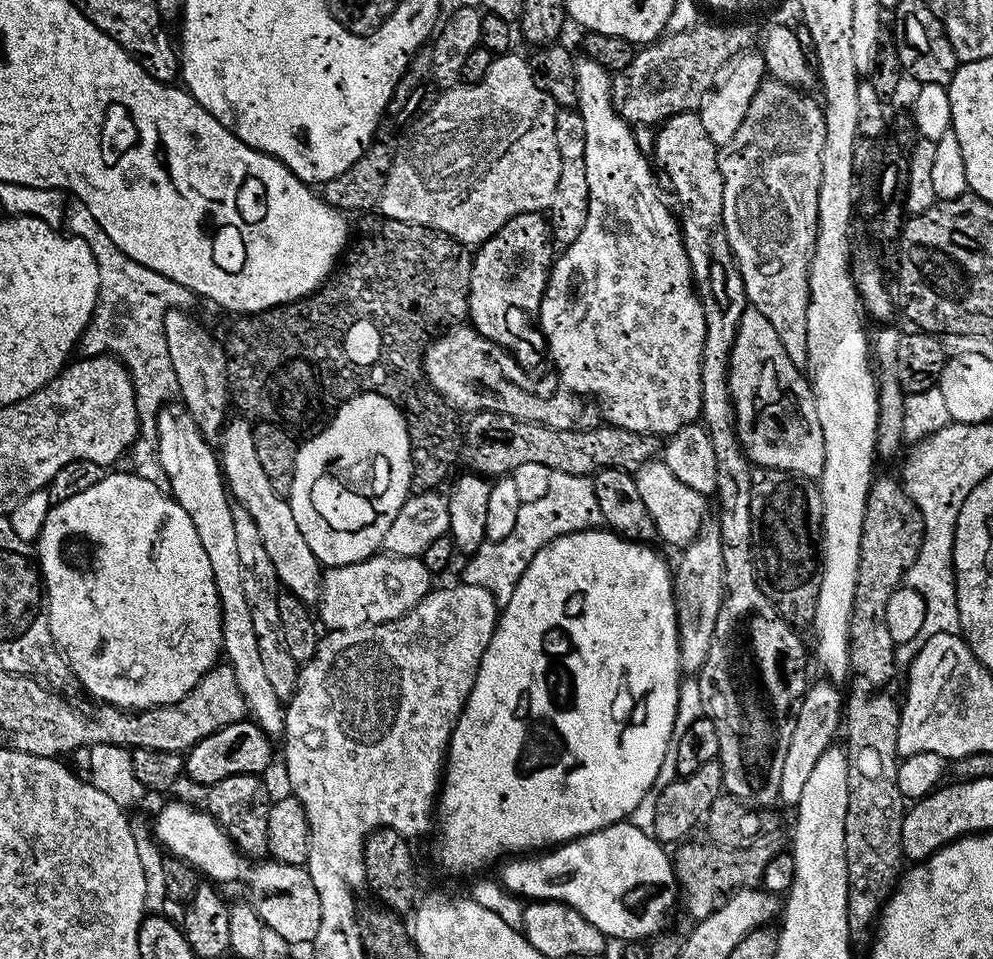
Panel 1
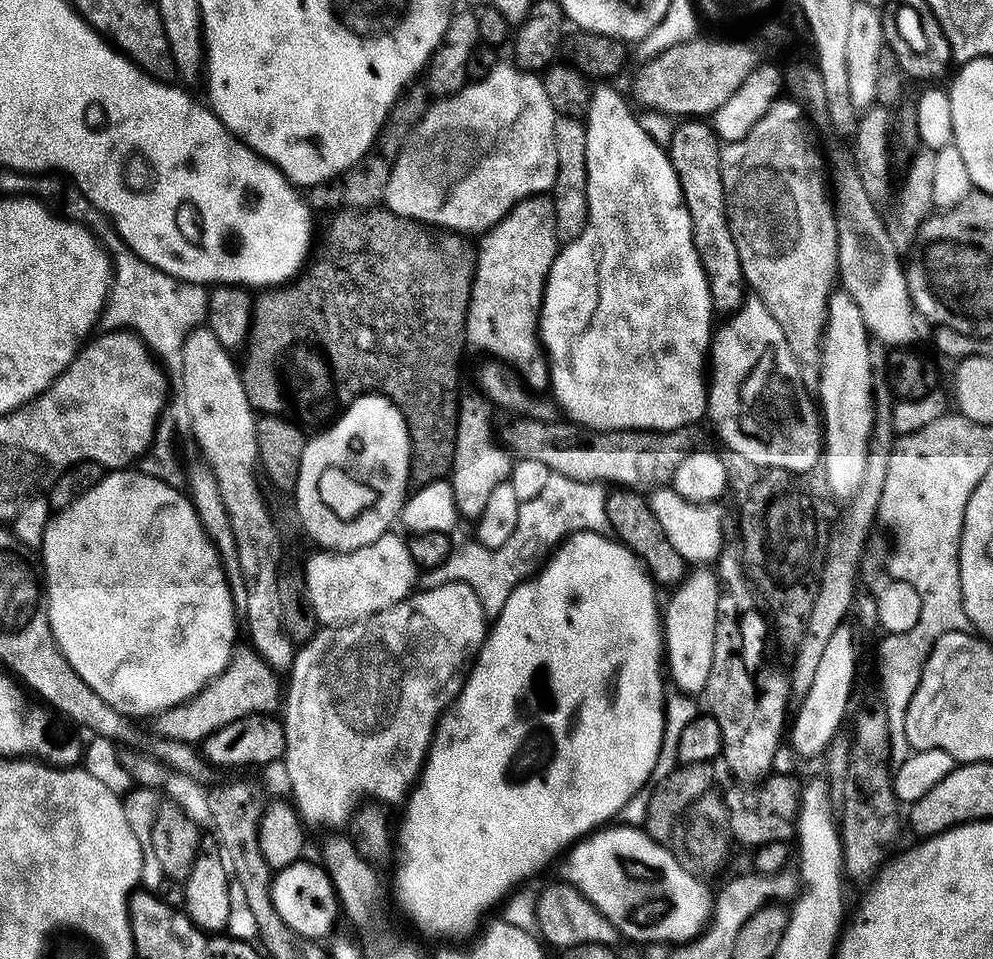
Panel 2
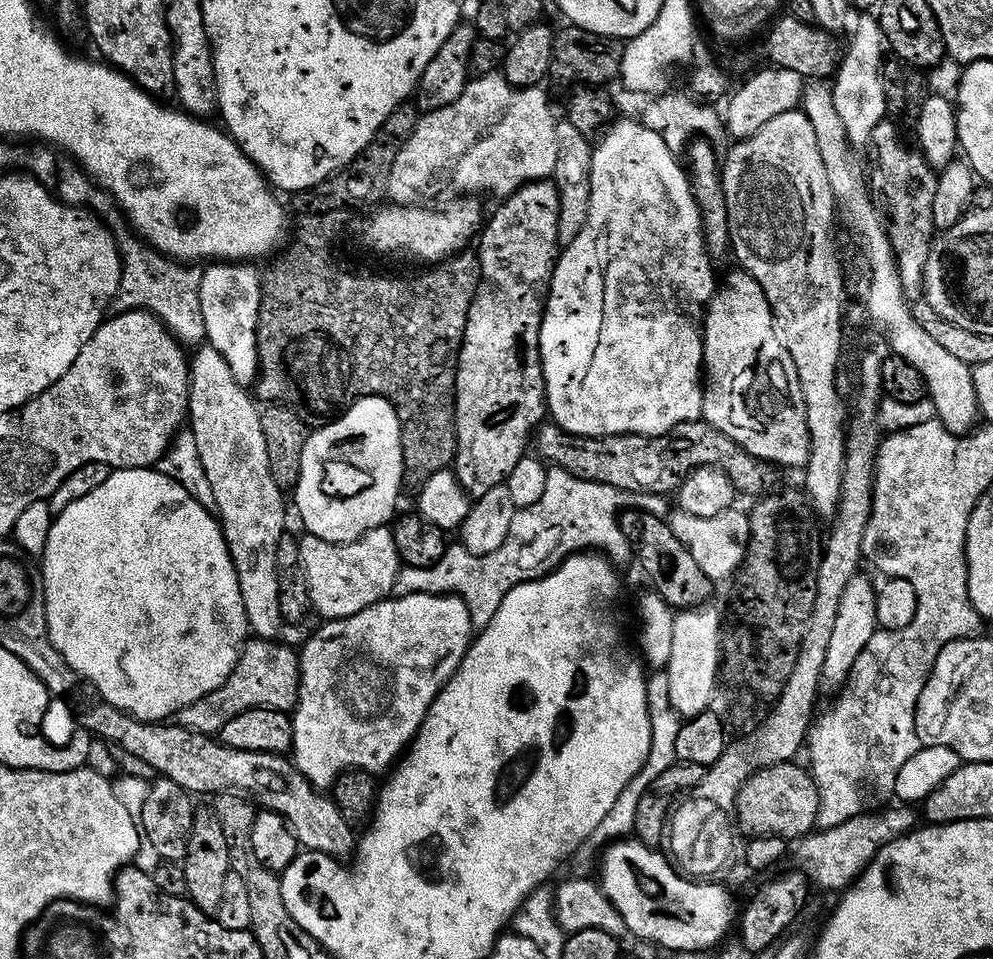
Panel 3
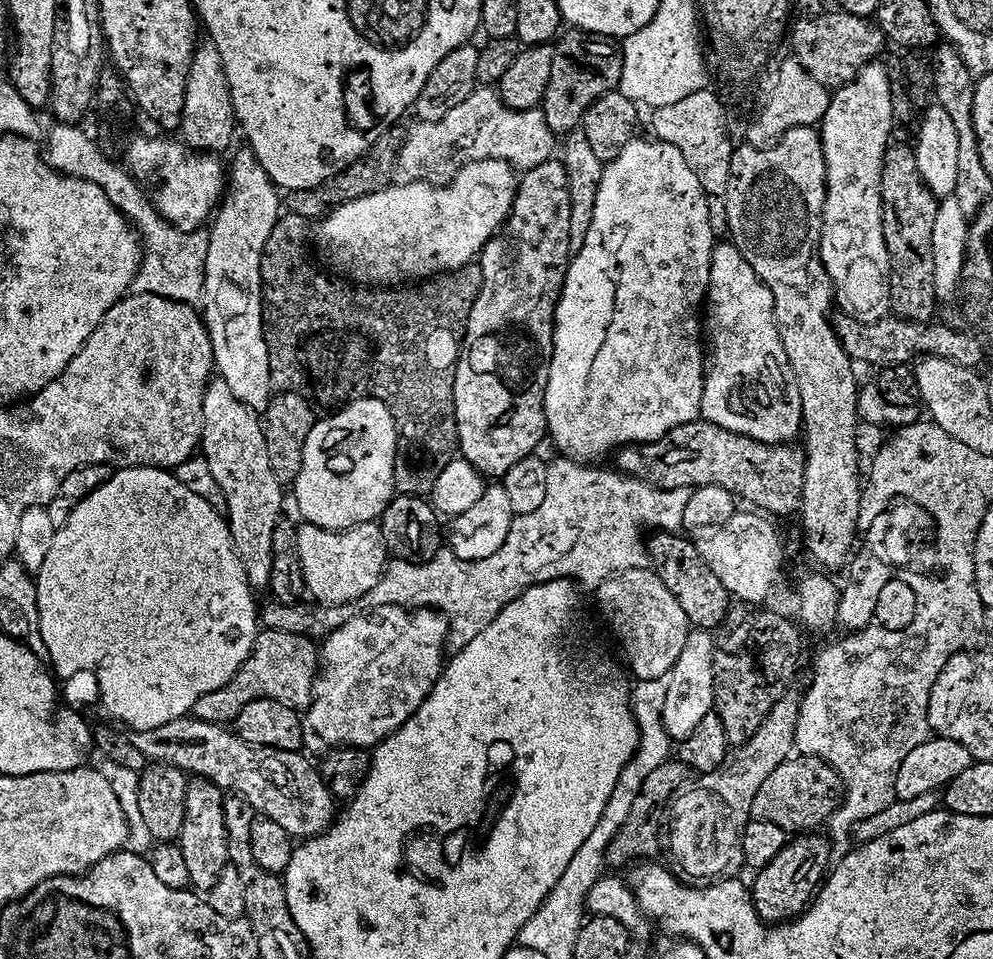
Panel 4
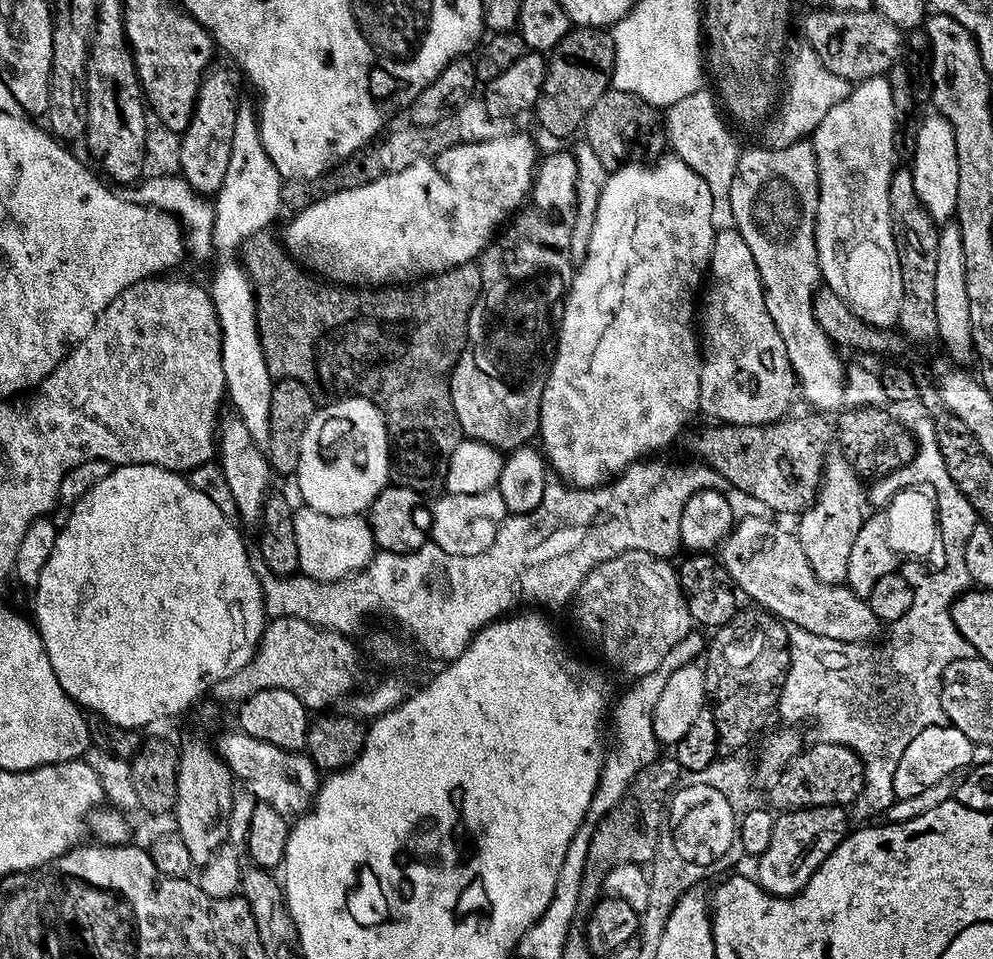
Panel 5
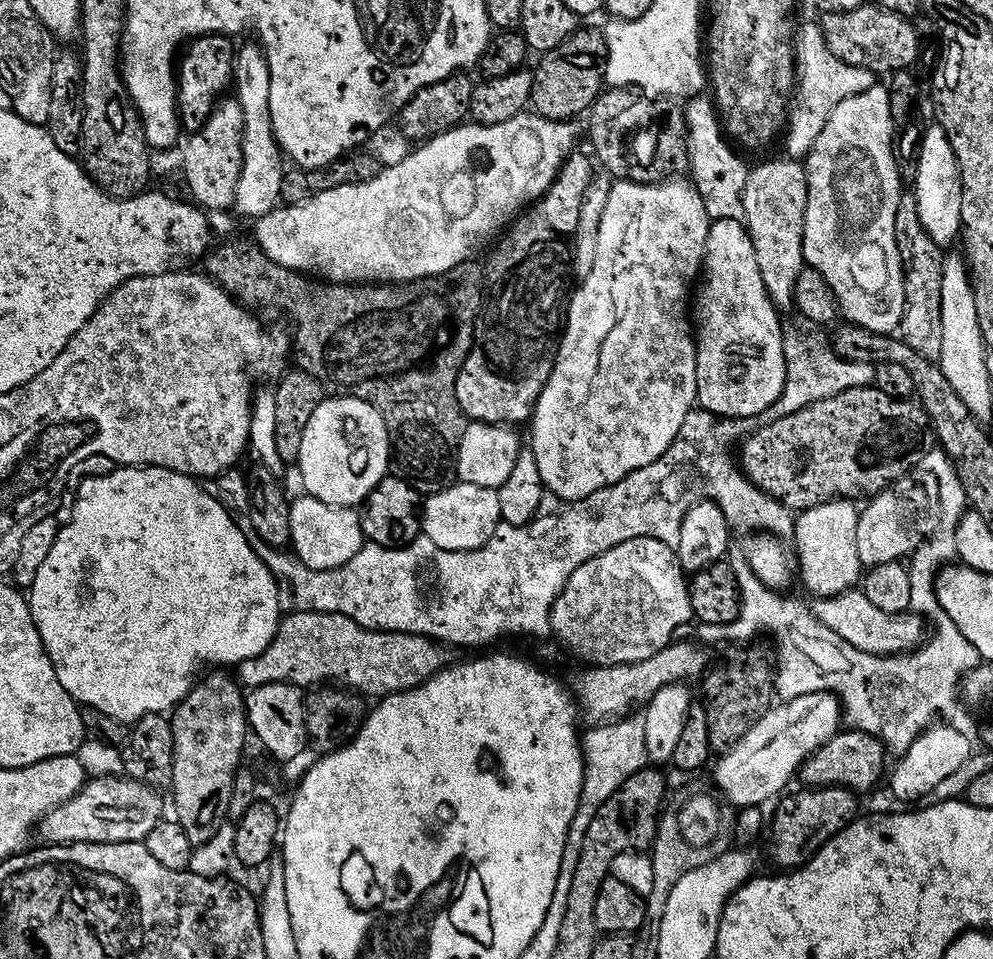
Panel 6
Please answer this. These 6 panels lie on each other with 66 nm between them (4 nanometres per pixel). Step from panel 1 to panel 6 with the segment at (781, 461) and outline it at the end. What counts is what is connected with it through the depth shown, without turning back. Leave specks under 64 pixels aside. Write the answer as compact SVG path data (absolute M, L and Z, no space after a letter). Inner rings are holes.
M740 220L711 221L704 247L702 279L690 308L696 341L699 407L719 417L756 418L775 402L783 390L787 370L779 315L762 282L748 229Z

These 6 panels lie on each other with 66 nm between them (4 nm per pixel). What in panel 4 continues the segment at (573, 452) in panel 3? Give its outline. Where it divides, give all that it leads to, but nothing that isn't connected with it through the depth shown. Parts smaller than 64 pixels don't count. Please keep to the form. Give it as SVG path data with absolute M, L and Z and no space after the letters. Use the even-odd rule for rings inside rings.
M697 418L682 426L674 426L667 436L652 440L648 444L626 444L617 448L614 453L614 468L625 476L637 476L640 480L647 480L655 488L692 488L702 484L717 484L731 492L737 501L745 500L748 503L745 505L776 517L784 516L787 512L795 513L800 507L800 495L804 485L804 448L795 448L796 446L792 442L763 444L746 434L731 432L714 422Z

